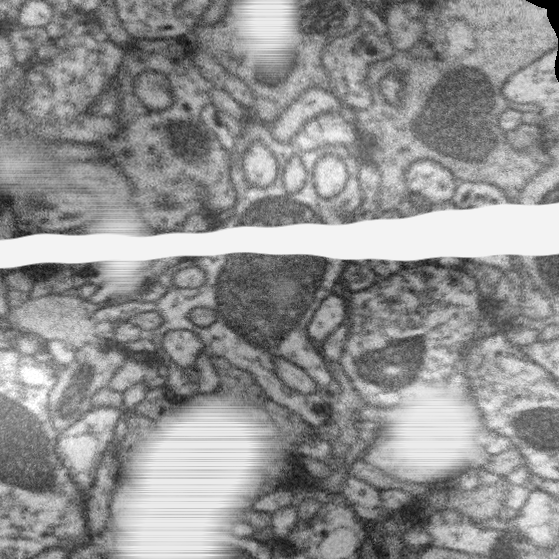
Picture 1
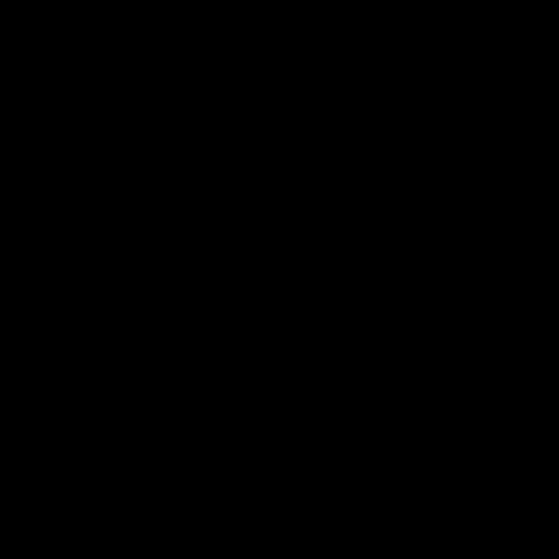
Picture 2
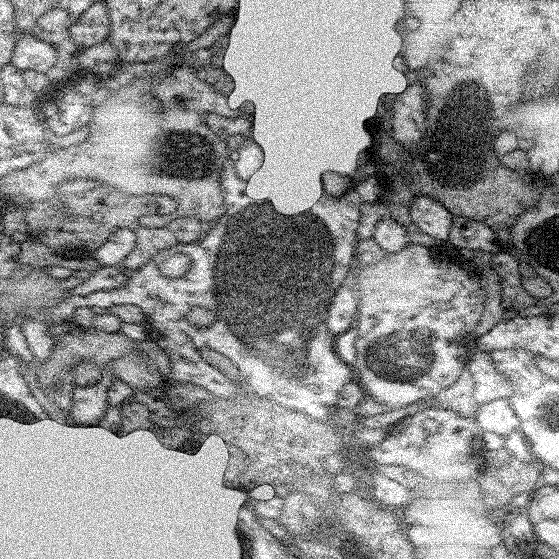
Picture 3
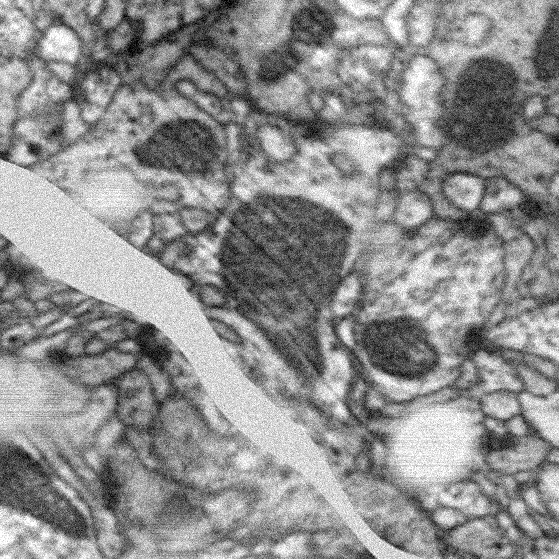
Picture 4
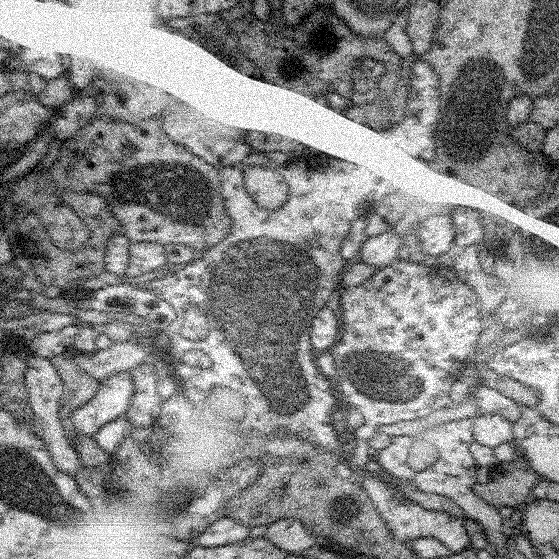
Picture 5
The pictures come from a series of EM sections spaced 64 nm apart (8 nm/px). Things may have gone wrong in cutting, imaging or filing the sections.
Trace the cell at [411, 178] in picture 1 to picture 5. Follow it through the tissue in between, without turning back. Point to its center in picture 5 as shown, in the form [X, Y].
[438, 233]

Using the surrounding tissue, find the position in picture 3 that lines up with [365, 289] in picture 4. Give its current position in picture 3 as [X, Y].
[358, 302]

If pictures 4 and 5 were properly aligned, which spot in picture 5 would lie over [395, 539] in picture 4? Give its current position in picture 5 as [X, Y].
[373, 551]

